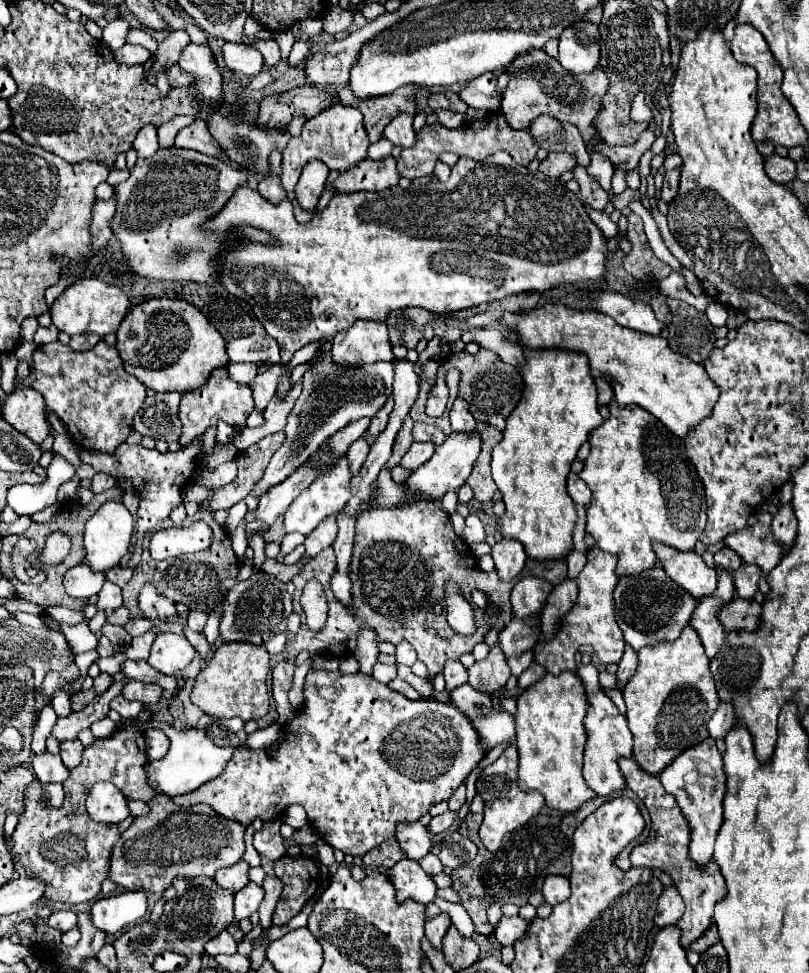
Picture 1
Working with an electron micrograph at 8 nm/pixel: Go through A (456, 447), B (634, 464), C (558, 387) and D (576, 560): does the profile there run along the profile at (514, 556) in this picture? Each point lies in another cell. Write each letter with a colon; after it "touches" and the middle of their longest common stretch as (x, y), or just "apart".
A: apart
B: apart
C: touches (520, 542)
D: apart

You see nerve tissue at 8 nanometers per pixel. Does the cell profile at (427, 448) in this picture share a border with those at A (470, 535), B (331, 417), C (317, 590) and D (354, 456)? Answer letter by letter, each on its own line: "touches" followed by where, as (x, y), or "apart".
A: apart
B: apart
C: apart
D: apart

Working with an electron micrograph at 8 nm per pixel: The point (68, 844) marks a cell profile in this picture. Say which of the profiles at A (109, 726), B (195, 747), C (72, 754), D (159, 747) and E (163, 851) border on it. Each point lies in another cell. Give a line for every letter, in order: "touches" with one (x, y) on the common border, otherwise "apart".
A: touches (108, 735)
B: touches (147, 778)
C: touches (80, 761)
D: touches (145, 745)
E: touches (110, 854)

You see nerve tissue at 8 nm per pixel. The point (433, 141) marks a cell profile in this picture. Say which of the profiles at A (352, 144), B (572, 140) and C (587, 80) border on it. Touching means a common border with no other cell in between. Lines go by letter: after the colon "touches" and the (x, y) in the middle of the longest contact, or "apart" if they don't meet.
A: apart
B: touches (532, 138)
C: touches (509, 124)

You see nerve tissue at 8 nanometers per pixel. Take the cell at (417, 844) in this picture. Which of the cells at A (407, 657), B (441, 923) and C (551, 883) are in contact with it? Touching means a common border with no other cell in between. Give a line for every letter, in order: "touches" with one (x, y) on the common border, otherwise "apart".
A: apart
B: apart
C: apart

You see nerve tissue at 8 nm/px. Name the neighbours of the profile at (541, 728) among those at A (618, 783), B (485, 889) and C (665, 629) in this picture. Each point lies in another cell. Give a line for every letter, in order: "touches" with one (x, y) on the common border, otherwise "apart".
A: touches (585, 732)
B: touches (567, 812)
C: apart

